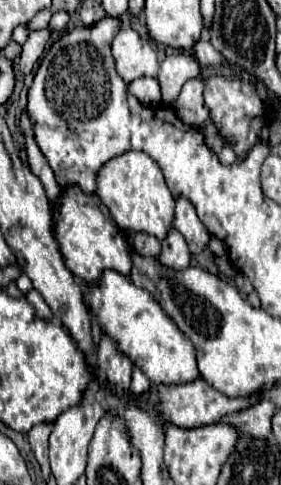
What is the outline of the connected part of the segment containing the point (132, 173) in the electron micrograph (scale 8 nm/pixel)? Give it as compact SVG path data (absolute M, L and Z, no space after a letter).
M127 151L107 161L97 175L97 195L121 231L143 231L163 241L173 227L175 199L165 185L159 165L143 151Z

